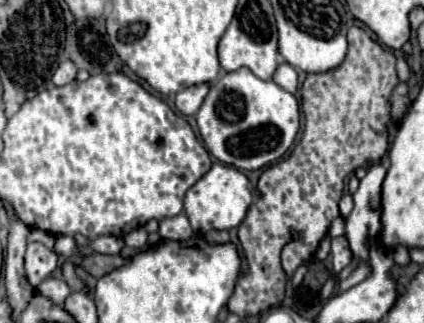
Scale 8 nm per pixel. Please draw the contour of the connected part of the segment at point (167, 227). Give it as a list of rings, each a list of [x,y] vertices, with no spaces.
[[[179,213],[175,217],[167,217],[159,223],[159,235],[163,239],[189,239],[193,235],[189,219],[185,213]]]

